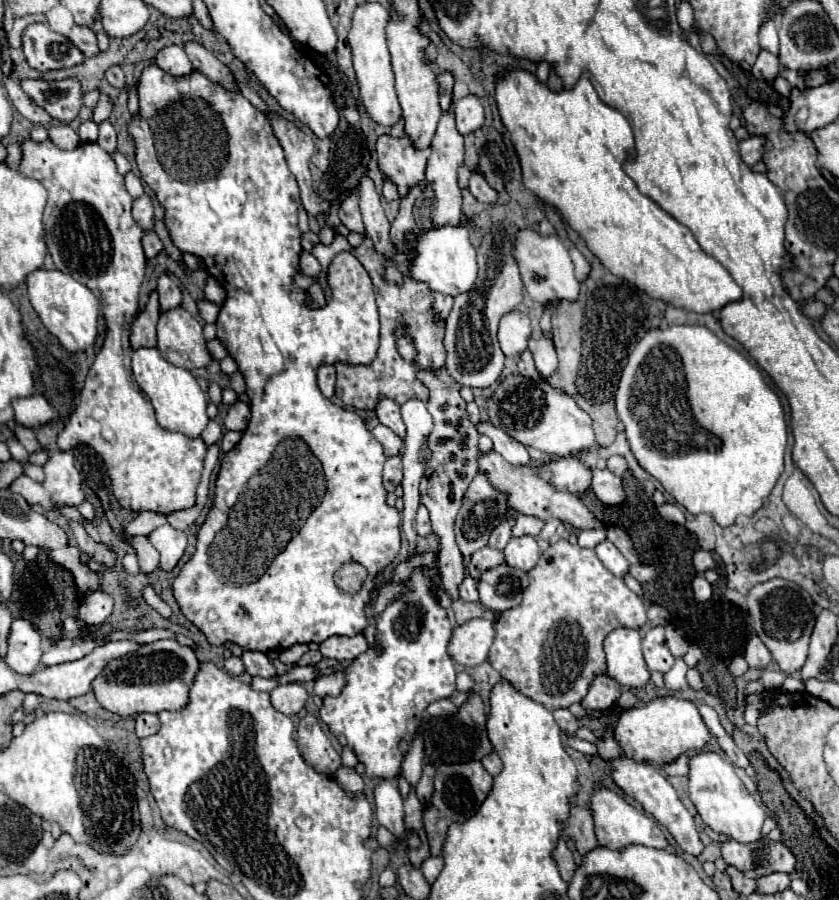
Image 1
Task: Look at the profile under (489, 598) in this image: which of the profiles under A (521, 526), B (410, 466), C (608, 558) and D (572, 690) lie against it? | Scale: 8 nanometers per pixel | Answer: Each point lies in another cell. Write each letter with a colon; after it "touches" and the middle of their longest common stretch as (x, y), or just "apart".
A: apart
B: apart
C: apart
D: touches (522, 597)

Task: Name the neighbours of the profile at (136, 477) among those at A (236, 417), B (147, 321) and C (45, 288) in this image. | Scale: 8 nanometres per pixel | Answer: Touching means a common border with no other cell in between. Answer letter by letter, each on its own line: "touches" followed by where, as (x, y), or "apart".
A: apart
B: touches (129, 333)
C: touches (69, 275)

